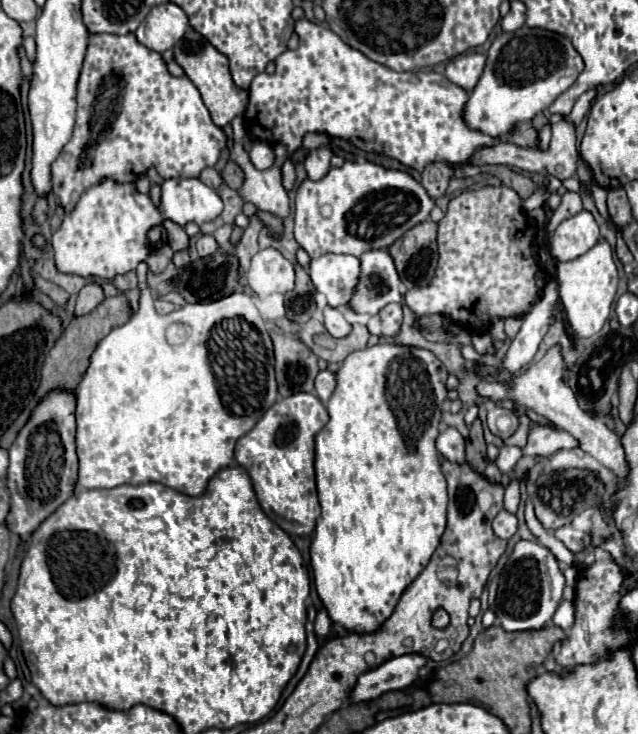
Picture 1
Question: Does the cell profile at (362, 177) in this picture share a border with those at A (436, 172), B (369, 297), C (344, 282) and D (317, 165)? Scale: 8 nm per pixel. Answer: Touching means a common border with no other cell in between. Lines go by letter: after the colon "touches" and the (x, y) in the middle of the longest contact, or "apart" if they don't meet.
A: touches (427, 191)
B: touches (374, 249)
C: touches (336, 253)
D: touches (320, 178)

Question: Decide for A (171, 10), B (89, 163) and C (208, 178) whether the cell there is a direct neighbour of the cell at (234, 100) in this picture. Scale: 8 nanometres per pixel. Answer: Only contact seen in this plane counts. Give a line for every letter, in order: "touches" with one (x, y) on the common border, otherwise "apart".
A: touches (180, 38)
B: touches (202, 101)
C: apart

